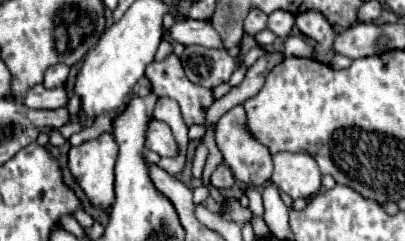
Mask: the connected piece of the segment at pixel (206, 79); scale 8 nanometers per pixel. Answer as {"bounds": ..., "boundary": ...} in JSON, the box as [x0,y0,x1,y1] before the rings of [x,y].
{"bounds":[181,46,237,88],"boundary":[[[185,46],[181,54],[181,64],[191,82],[205,88],[215,88],[221,82],[229,82],[229,76],[237,68],[237,60],[229,56],[225,48],[203,48]]]}

